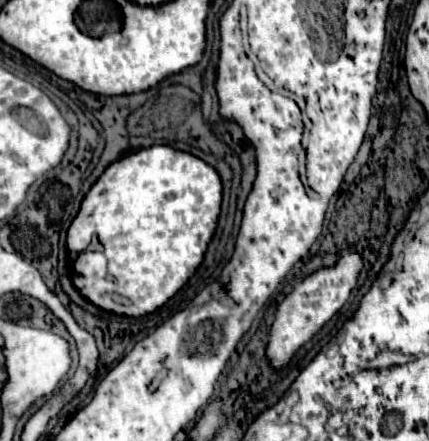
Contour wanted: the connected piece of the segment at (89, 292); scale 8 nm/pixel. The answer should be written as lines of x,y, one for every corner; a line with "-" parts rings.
153,145
147,149
139,149
133,151
117,161
113,161
103,175
97,179
97,183
89,189
89,193
85,195
85,199
81,201
81,209
77,213
77,217
73,219
73,223
67,229
67,249
73,255
73,285
75,289
95,307
115,313
115,315
129,315
129,317
141,317
147,315
155,309
159,309
161,305
165,305
185,283
187,279
193,275
193,271
197,269
197,265
203,261
203,253
213,237
215,231
215,223
219,217
219,207
221,207
221,179
215,173
213,167
209,167
205,161
183,153
183,151
175,151
167,145

